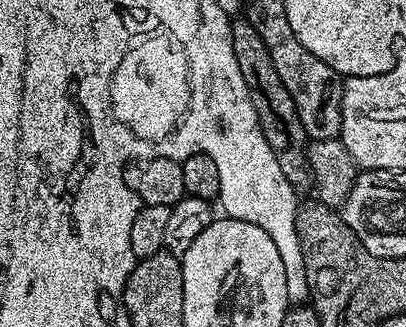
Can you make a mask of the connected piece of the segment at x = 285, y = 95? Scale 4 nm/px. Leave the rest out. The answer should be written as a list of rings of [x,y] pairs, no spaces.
[[[243,16],[232,21],[231,35],[233,56],[237,56],[237,68],[241,68],[241,76],[245,76],[245,88],[249,88],[253,108],[259,117],[259,127],[269,148],[273,148],[273,156],[277,156],[277,164],[281,164],[281,172],[285,172],[285,180],[289,180],[289,184],[297,192],[310,191],[313,185],[311,170],[307,164],[309,139],[301,124],[301,116],[297,116],[293,96],[289,96],[289,88],[285,88],[277,68],[273,68],[273,56],[269,56],[265,40],[257,36],[257,28],[253,28],[253,24],[249,24]]]

